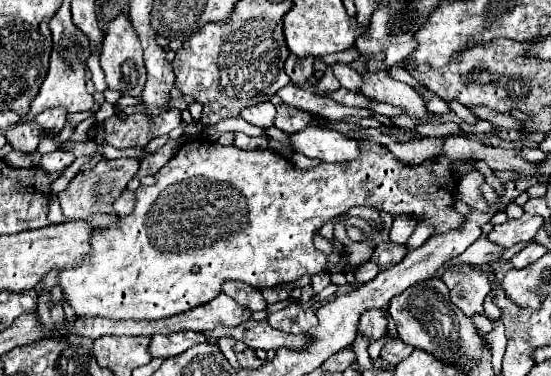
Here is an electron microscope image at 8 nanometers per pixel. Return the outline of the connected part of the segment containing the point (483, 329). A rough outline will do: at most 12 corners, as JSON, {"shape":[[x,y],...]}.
{"shape":[[471,315],[479,335],[485,339],[485,349],[491,351],[487,333],[495,329],[495,321],[485,315]]}

